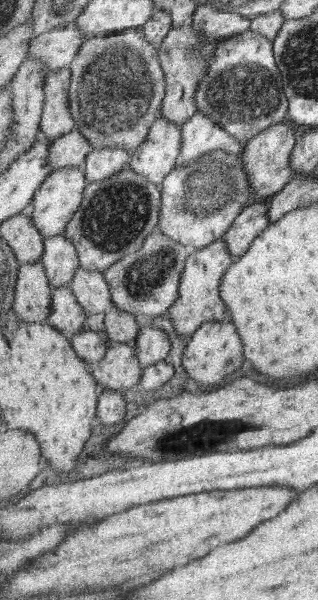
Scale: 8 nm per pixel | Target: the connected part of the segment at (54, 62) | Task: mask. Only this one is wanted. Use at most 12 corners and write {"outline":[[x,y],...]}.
{"outline":[[76,21],[32,39],[29,60],[70,67],[84,44]]}

